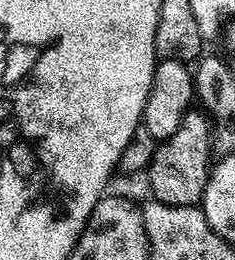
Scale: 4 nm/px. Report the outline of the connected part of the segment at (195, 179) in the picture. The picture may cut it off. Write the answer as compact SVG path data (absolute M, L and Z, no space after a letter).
M189 109L188 113L182 116L182 124L178 124L178 132L163 139L150 160L146 179L148 178L148 186L152 189L151 197L157 202L171 206L196 206L204 197L213 158L210 119L207 113L199 109Z

